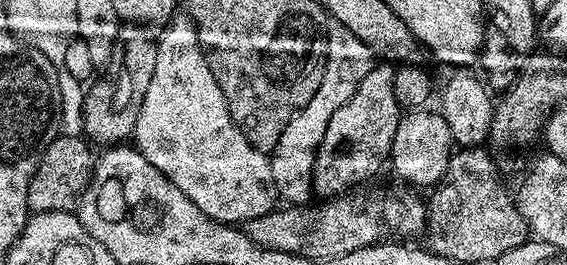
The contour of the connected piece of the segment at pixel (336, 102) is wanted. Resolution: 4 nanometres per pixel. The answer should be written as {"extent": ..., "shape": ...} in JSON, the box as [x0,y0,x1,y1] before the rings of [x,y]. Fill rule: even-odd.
{"extent":[269,23,375,207],"shape":[[[338,23],[329,27],[329,54],[323,71],[323,83],[319,83],[319,91],[311,95],[311,103],[303,107],[287,123],[283,135],[279,135],[279,143],[271,150],[269,166],[273,176],[273,187],[278,198],[282,202],[293,207],[301,207],[306,204],[308,197],[314,196],[313,192],[313,168],[317,159],[317,148],[327,131],[327,123],[331,123],[331,115],[355,95],[359,83],[371,71],[375,64],[375,54],[368,45],[364,45],[358,37],[353,35],[347,27]]]}

